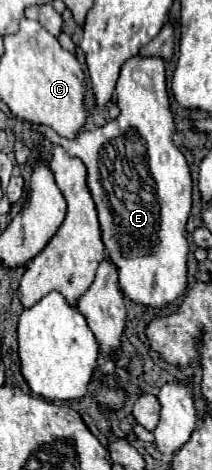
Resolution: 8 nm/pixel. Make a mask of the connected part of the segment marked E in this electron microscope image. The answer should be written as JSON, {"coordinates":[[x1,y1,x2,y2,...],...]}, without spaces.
{"coordinates":[[135,55,131,57,123,69,121,69,121,75,119,75,119,81,117,81,117,89,115,89,115,95,117,95,117,103,119,103,119,117,109,121,107,125,99,127,99,129,93,129,93,131,85,131,85,133,79,133,77,137,73,139,67,139,67,137,61,137,59,133,55,133,51,127,41,127,37,125,37,133,45,135,51,143,57,143,61,145,71,157,77,157,83,161,83,165,87,167,87,187,89,187,89,193,93,197,93,203,97,207,97,213,99,213,99,225,101,225,101,239,105,243,105,253,107,253,107,261,113,263,117,267,117,275,119,275,119,287,123,291,123,295,127,299,131,299,133,303,137,305,143,305,143,307,153,307,153,309,165,309,167,305,171,305,175,299,179,299,185,289,187,289,187,283,189,283,189,269,187,269,187,255,189,255,189,243,185,239,185,225,187,225,187,219,189,219,189,213,191,213,191,187,193,187,193,181,191,181,191,173,189,173,189,167,187,167,187,161,183,157,183,153,175,147,171,135,173,135,173,115,171,115,171,109,169,109,169,97,167,97,167,85,165,85,165,61,161,57,143,57,143,55]]}

